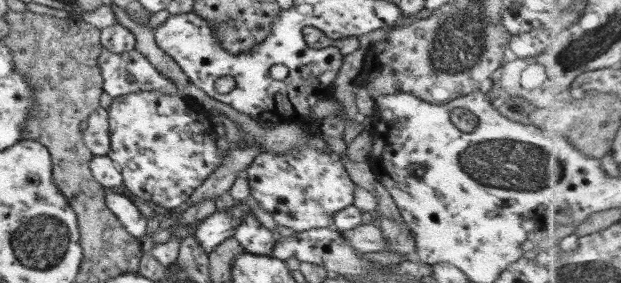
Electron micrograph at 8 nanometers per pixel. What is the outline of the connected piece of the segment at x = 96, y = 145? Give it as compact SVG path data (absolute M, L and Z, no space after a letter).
M100 106L89 115L83 125L82 135L87 148L93 154L107 155L110 151L108 110Z

